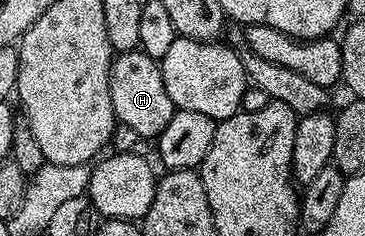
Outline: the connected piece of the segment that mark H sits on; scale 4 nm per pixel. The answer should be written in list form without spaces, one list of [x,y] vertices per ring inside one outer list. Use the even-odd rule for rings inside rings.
[[[140,48],[114,57],[109,87],[113,115],[117,117],[120,125],[135,128],[139,136],[155,140],[163,132],[163,128],[171,124],[175,107],[171,96],[167,96],[167,84],[163,84],[161,63],[158,59],[144,54]]]

